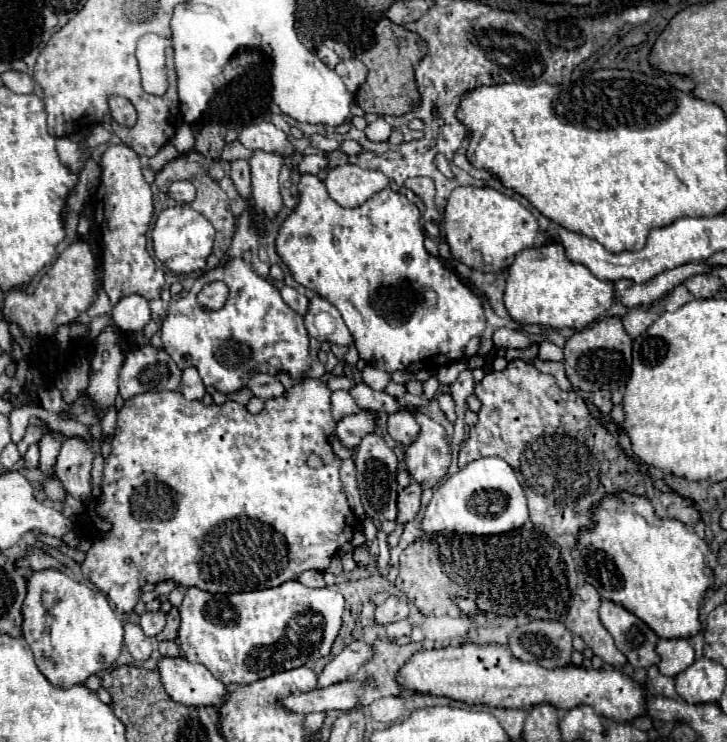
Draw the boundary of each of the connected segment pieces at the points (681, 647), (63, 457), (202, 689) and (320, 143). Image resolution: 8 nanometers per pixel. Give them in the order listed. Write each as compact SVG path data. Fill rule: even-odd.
M659 639L657 653L661 657L657 667L667 677L675 677L677 673L685 671L695 657L695 651L687 639Z
M67 439L61 445L55 473L63 481L67 493L79 501L91 499L91 463L93 453L87 441Z
M161 657L157 673L173 701L183 705L223 705L225 685L209 669L185 661L183 657Z
M313 135L311 137L311 143L317 147L317 149L321 149L321 151L335 151L335 149L339 149L339 143L335 141L335 139L329 139L329 137L321 137L321 135Z

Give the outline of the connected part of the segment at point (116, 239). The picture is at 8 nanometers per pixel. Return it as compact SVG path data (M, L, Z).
M109 145L101 163L103 195L103 289L117 305L121 297L141 295L145 299L157 299L161 295L165 275L157 269L155 261L147 253L147 229L153 219L153 193L143 179L139 155L127 145Z

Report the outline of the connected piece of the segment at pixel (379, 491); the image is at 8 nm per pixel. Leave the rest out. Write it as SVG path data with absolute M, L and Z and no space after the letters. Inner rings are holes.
M369 433L357 447L355 465L357 465L357 483L361 493L361 503L369 519L373 521L395 521L397 519L397 455L383 437Z

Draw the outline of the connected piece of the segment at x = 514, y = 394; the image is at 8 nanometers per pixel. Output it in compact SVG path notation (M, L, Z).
M523 359L509 361L503 371L489 371L475 383L475 395L481 401L479 421L469 429L469 437L461 443L458 465L497 455L503 457L517 473L529 501L531 523L543 531L565 551L577 545L581 529L595 527L591 509L605 497L619 491L645 495L655 507L657 517L677 519L693 525L701 519L689 499L677 493L659 493L643 487L645 477L629 463L625 451L613 435L589 413L577 391L563 391L553 375L537 371Z

